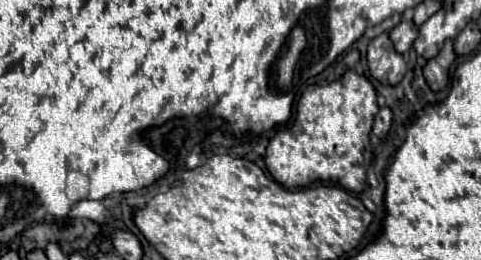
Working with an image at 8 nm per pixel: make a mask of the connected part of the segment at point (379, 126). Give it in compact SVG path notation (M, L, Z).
M382 107L380 113L376 115L376 121L374 121L374 135L382 139L388 135L390 127L392 127L392 111L388 107Z

